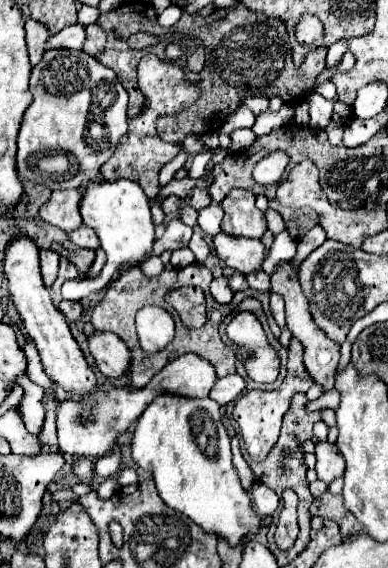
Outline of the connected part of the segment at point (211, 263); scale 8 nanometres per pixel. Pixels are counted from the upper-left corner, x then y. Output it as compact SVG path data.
M215 251L209 253L209 257L205 259L203 265L213 273L213 277L221 277L223 275L223 267L221 267L221 261L219 261L219 257L217 257Z

